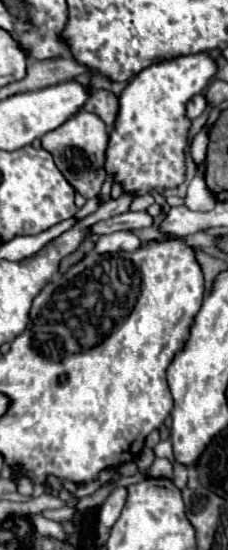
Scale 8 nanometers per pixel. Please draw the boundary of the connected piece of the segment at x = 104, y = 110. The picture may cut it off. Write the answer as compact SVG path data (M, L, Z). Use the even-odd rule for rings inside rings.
M91 89L91 97L83 109L99 115L111 127L115 121L115 115L117 115L117 105L119 105L119 101L113 93L109 93L105 89Z

